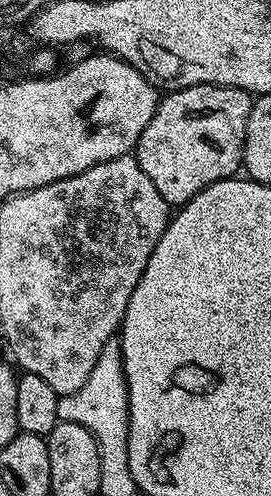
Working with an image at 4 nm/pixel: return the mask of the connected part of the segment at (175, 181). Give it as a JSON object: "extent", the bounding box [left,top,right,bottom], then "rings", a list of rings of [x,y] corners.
{"extent":[134,85,253,206],"rings":[[[195,85],[161,96],[134,156],[169,206],[184,205],[210,183],[237,176],[244,164],[244,140],[253,94],[225,85]]]}

